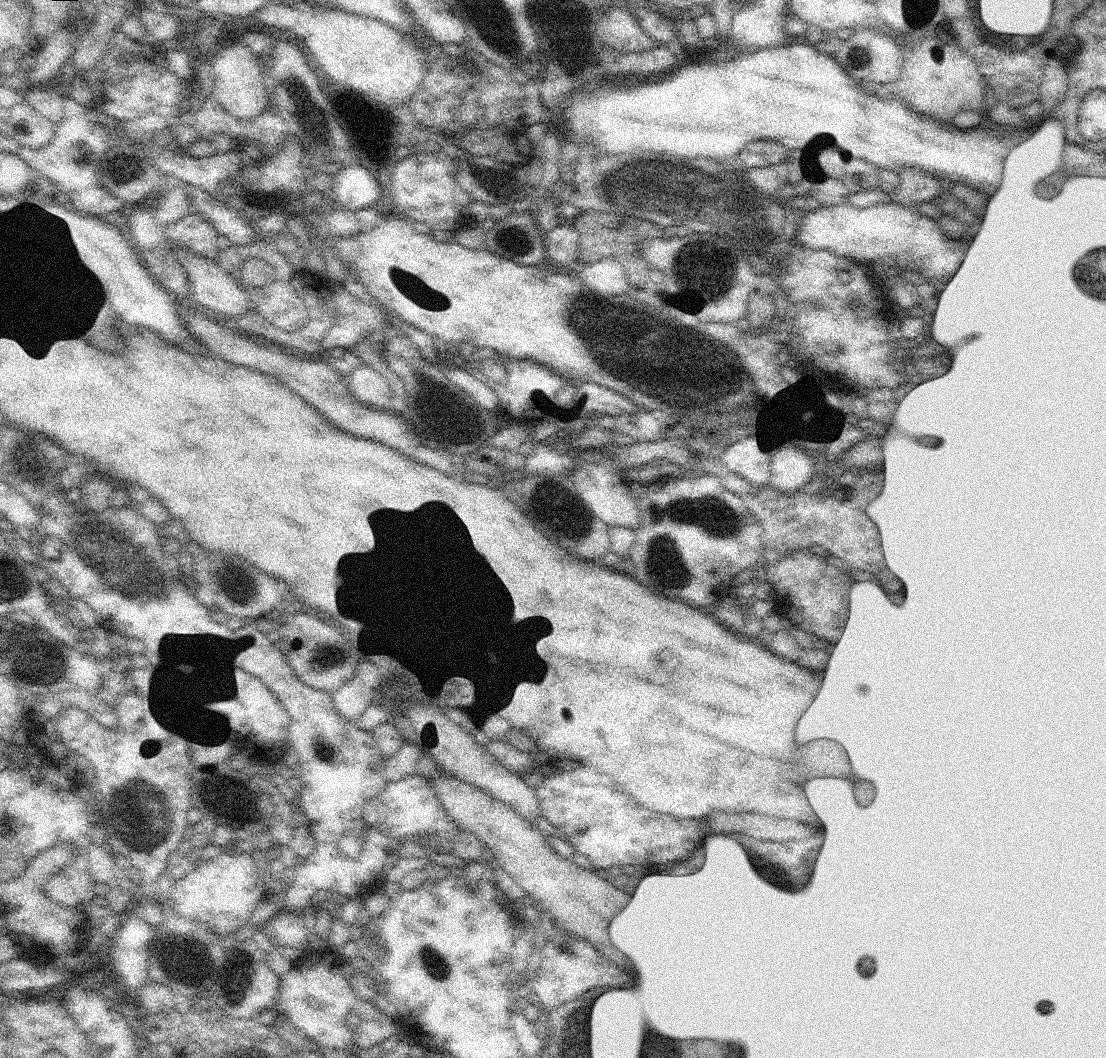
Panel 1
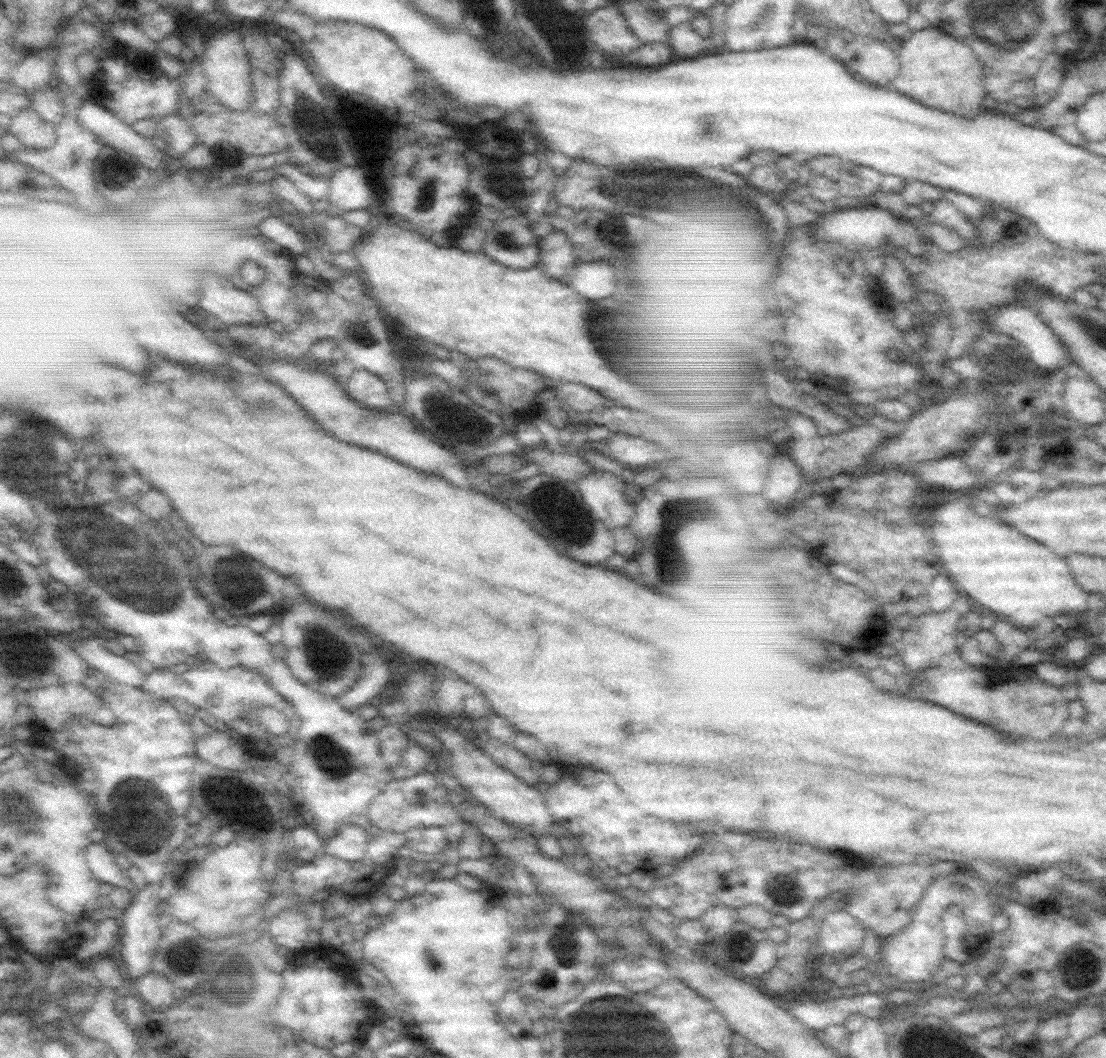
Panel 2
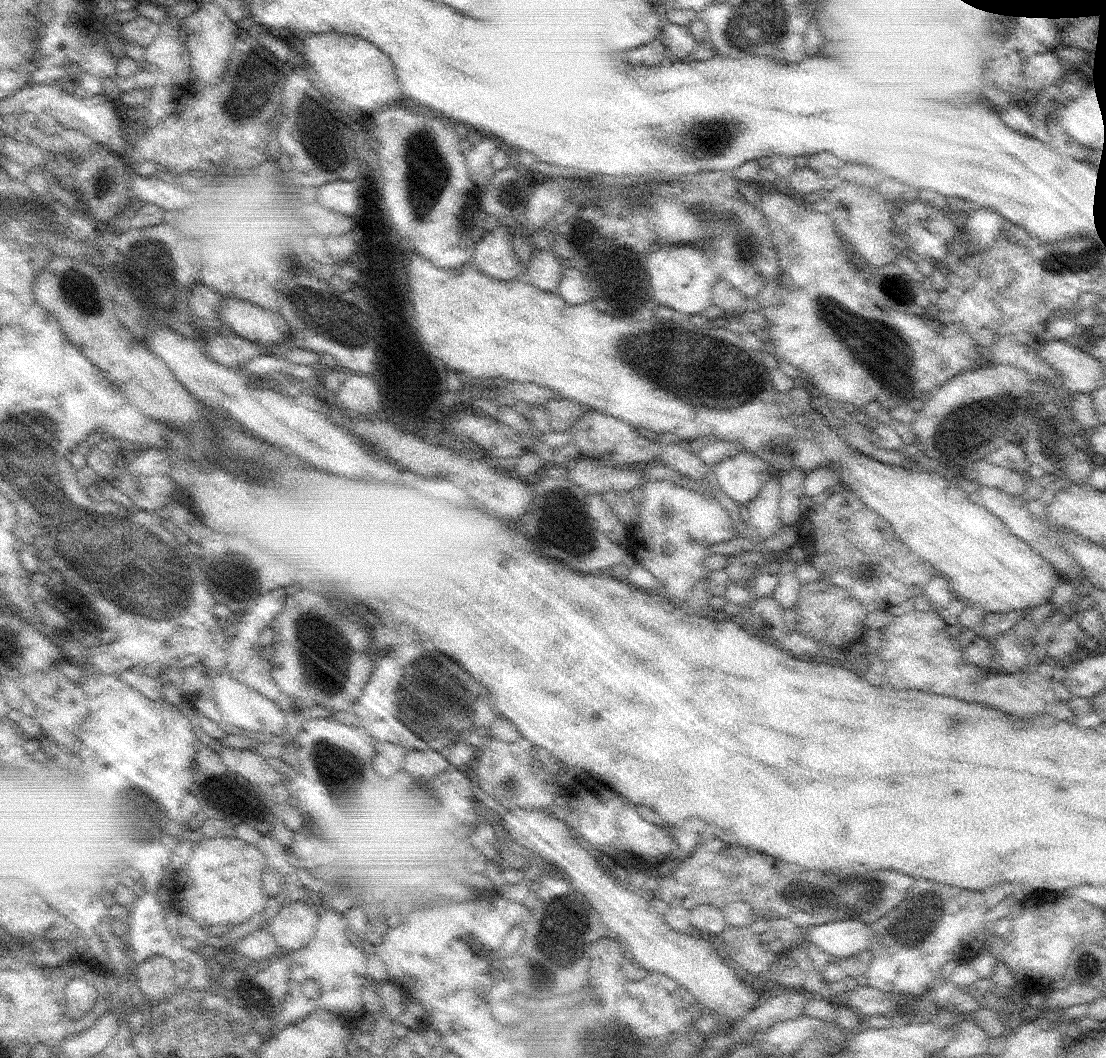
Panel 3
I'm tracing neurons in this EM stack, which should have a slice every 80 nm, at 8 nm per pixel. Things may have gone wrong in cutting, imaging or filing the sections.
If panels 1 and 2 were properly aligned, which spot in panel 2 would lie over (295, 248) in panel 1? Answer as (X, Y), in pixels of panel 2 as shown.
(295, 248)

